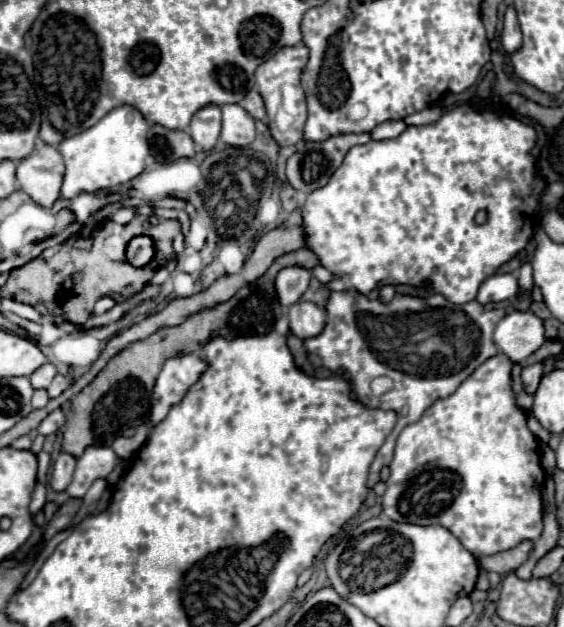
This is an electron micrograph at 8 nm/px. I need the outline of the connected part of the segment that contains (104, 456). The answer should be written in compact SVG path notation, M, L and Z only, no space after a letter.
M95 445L87 447L83 455L77 459L75 477L67 487L67 493L71 497L83 497L89 485L99 477L107 477L119 461L121 459L115 455L111 447L95 447Z

